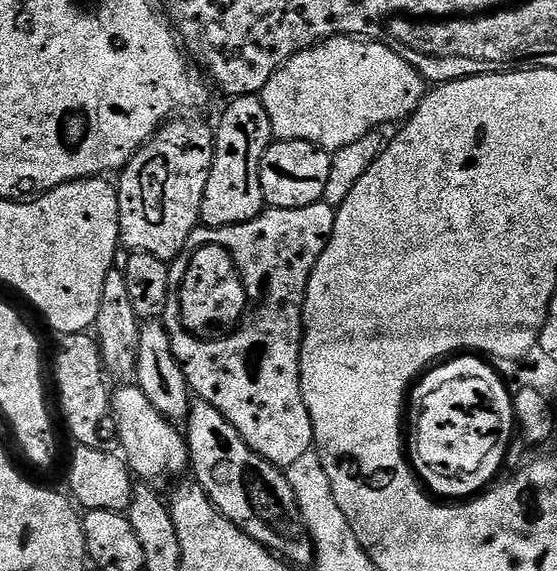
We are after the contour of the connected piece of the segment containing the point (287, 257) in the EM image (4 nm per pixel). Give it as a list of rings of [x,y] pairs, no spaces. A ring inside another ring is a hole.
[[[323,200],[311,204],[307,208],[295,208],[294,210],[274,210],[266,208],[261,211],[259,217],[250,222],[244,222],[238,226],[219,226],[216,228],[198,228],[191,232],[191,236],[187,236],[187,244],[184,252],[177,255],[172,262],[168,263],[169,275],[167,276],[167,304],[165,305],[165,313],[163,315],[163,325],[167,336],[171,340],[171,352],[175,356],[175,360],[179,364],[179,368],[183,372],[183,376],[187,380],[190,391],[200,401],[211,404],[211,408],[215,408],[232,426],[235,432],[239,432],[239,436],[243,436],[243,440],[258,454],[263,456],[263,460],[267,460],[273,466],[287,468],[291,464],[295,464],[295,460],[301,459],[306,452],[314,449],[313,429],[311,428],[311,416],[307,412],[307,404],[303,400],[303,392],[301,391],[301,336],[303,333],[303,315],[305,312],[305,293],[307,292],[307,284],[311,280],[311,272],[315,268],[315,264],[319,260],[319,256],[323,256],[323,248],[327,248],[331,232],[335,228],[335,216],[337,215],[334,207],[328,206]],[[205,247],[221,247],[223,251],[228,251],[233,258],[237,271],[241,275],[241,280],[246,290],[246,300],[248,302],[245,307],[245,314],[241,317],[241,325],[231,334],[226,334],[223,338],[214,338],[206,340],[204,338],[196,338],[193,334],[186,330],[181,322],[180,314],[180,288],[183,284],[184,276],[187,273],[190,255],[196,253]]]

